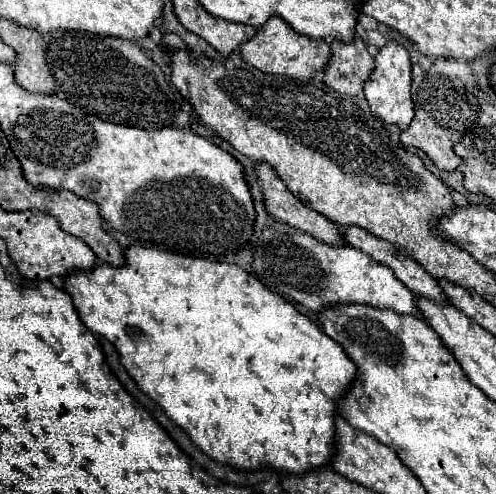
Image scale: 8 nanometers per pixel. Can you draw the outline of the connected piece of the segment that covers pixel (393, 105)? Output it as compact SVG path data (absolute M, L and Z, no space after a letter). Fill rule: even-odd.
M389 41L383 49L379 49L375 57L375 69L363 85L363 93L365 93L365 99L369 101L371 113L381 117L387 123L395 123L401 129L405 129L413 119L413 101L411 101L409 87L411 87L409 53L397 41Z

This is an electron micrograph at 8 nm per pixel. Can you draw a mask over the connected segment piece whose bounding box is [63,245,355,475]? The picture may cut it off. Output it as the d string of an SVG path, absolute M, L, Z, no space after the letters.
M139 245L127 247L123 251L123 257L125 257L125 263L121 267L95 265L87 271L73 271L73 275L65 275L63 291L71 295L73 305L83 325L93 335L101 335L109 343L115 345L121 365L127 369L127 373L137 383L137 387L155 403L159 403L165 409L167 417L175 421L181 429L185 429L191 441L201 451L205 451L211 459L215 459L221 465L231 465L239 469L255 469L261 465L269 465L273 469L279 469L285 473L297 473L297 475L307 473L313 467L327 465L331 461L331 445L333 445L333 435L335 435L335 425L333 425L333 419L337 415L335 401L341 399L341 395L347 391L347 387L355 379L355 363L351 363L343 347L339 347L339 343L327 337L309 317L301 315L289 301L269 291L263 283L259 283L251 273L247 273L239 265L209 261L201 257L187 257L187 255L161 251L155 247L139 247Z

